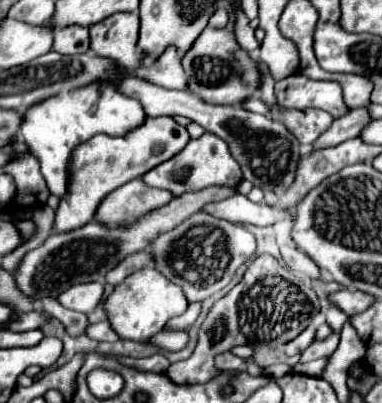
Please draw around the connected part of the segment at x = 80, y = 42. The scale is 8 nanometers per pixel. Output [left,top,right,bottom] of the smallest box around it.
[54,25,88,55]

